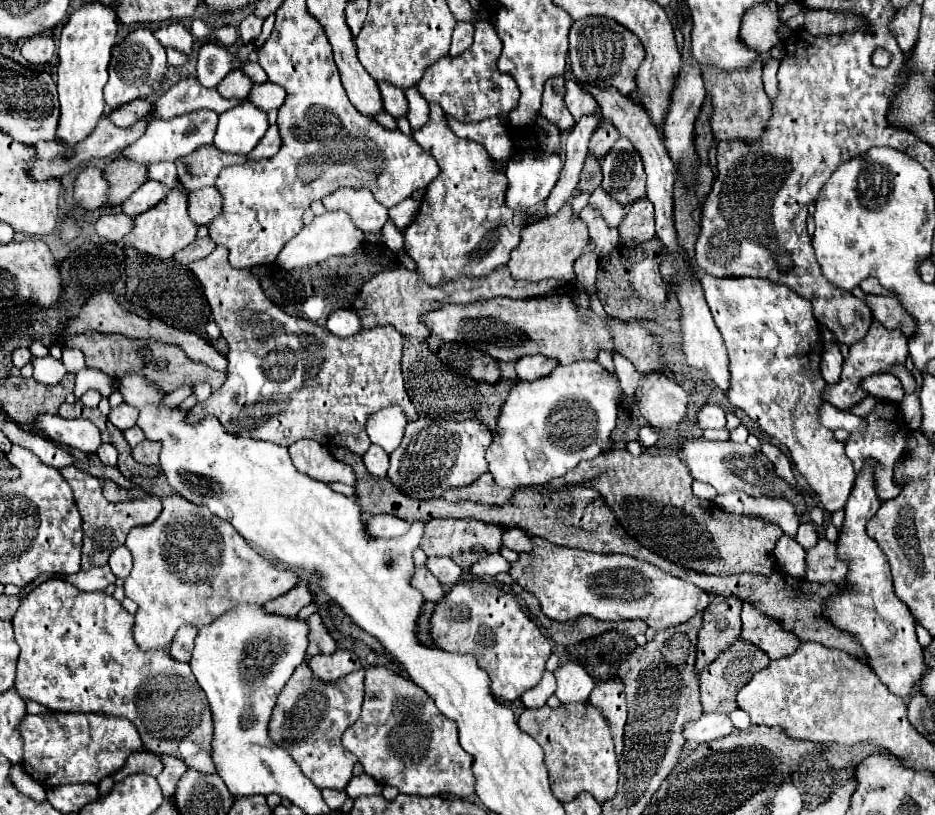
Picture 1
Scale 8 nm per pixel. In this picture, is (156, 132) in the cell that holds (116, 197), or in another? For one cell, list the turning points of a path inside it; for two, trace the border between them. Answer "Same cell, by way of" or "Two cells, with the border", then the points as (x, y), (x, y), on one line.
Two cells, with the border (120, 154), (124, 158), (127, 158), (129, 161), (132, 161), (133, 163), (137, 162), (148, 166)

